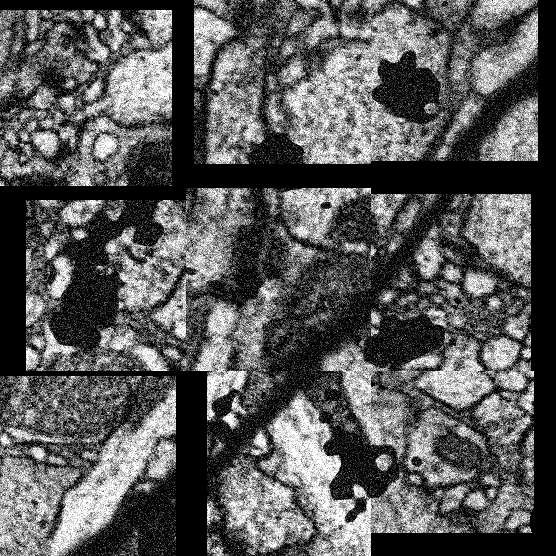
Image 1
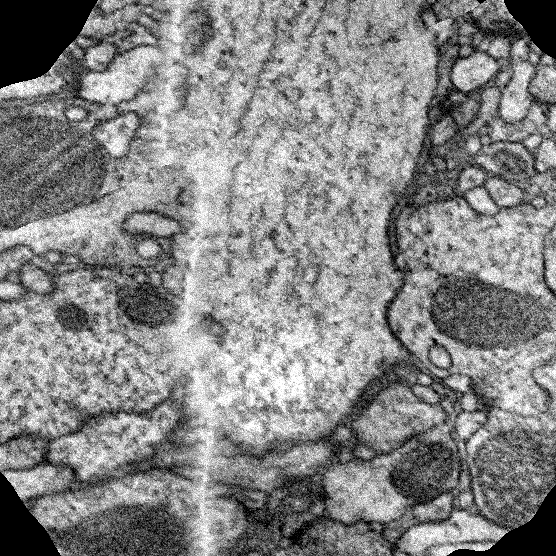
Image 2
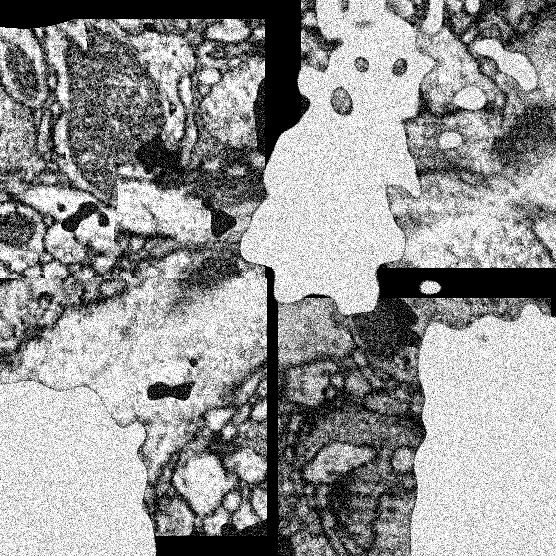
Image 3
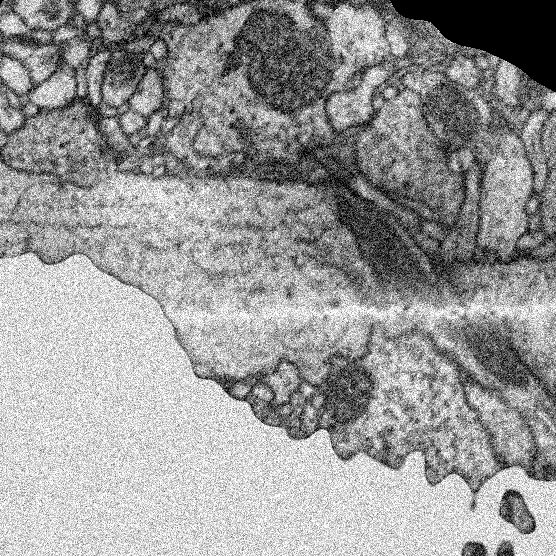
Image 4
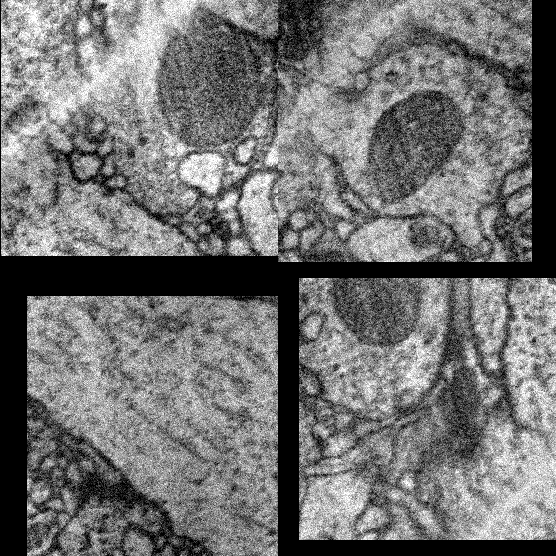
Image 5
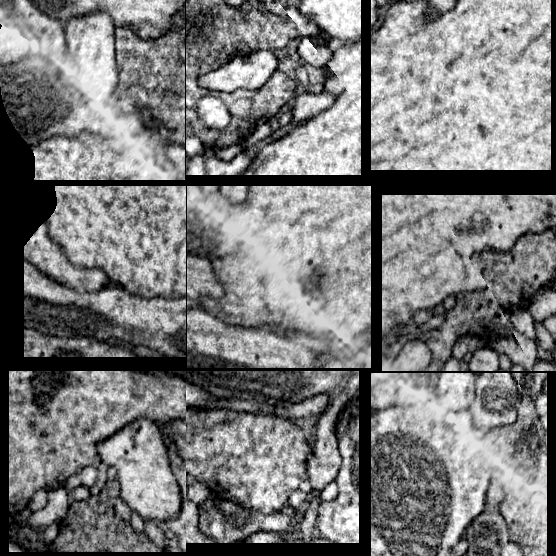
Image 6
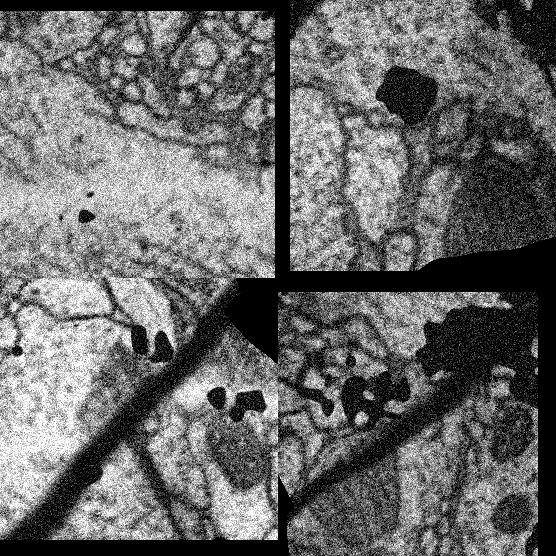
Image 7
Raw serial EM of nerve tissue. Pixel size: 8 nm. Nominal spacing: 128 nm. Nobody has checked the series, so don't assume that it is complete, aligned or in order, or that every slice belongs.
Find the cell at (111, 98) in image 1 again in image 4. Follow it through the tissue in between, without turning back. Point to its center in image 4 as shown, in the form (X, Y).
(456, 116)

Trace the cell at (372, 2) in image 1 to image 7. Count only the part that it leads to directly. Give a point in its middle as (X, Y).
(378, 162)

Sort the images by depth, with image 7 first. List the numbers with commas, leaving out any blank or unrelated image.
7, 2, 5, 4, 6, 3, 1

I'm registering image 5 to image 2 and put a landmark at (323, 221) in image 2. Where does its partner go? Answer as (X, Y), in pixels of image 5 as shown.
(59, 336)

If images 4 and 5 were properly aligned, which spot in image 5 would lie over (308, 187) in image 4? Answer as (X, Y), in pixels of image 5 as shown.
(467, 29)

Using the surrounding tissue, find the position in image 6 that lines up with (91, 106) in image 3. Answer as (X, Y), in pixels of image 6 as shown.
(430, 533)

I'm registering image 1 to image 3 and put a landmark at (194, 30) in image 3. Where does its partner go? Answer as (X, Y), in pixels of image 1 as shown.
(55, 291)

